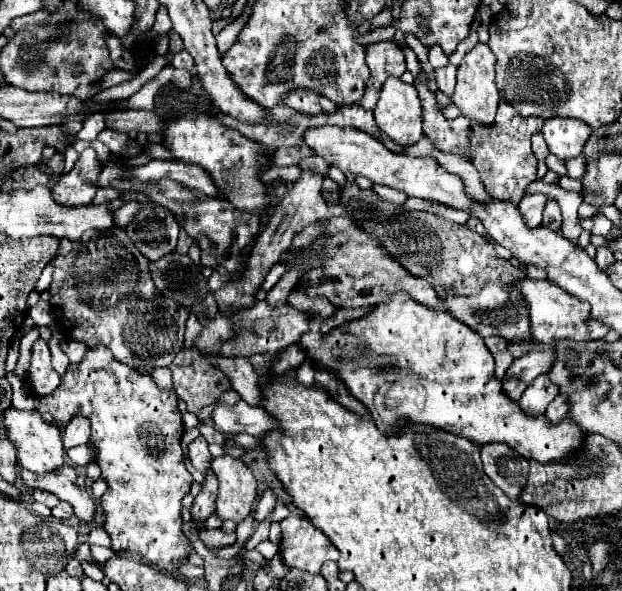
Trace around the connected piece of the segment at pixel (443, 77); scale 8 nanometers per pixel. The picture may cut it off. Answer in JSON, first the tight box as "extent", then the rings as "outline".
{"extent":[434,64,456,94],"outline":[[[446,64],[444,68],[436,68],[434,74],[436,74],[436,82],[438,82],[438,88],[444,90],[446,94],[452,94],[454,90],[454,82],[456,82],[456,66],[452,64]]]}

